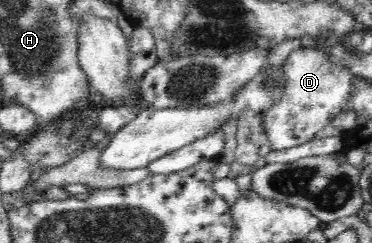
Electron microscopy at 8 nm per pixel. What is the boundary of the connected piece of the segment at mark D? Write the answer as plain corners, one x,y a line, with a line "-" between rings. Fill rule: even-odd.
301,47
292,51
283,63
284,74
288,76
284,97
274,99
272,107
261,114
264,131
268,132
268,138
274,150
288,149
302,145
316,135
325,125
328,125
334,117
342,113
343,103
351,90
351,81
356,78
345,69
339,67
327,59
323,48

